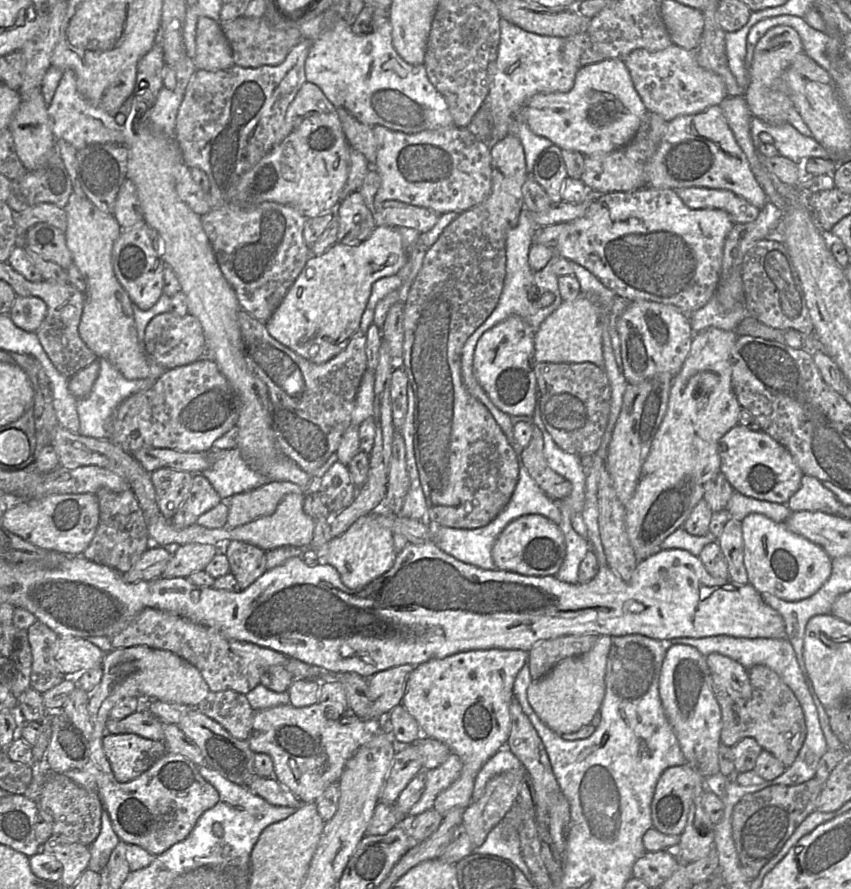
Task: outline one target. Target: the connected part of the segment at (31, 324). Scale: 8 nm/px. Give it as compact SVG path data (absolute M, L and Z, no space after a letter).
M16 296L9 312L13 323L27 332L36 332L47 315L47 306L38 297Z

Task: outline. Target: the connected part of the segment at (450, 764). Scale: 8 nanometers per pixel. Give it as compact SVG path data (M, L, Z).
M455 753L439 766L425 770L425 787L419 800L408 811L417 815L433 807L437 795L446 789L460 774L462 763Z

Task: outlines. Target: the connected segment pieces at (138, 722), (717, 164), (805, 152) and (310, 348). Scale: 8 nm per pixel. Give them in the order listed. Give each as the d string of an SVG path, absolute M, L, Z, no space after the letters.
M144 706L123 719L115 720L109 718L106 722L106 733L133 733L147 739L163 742L165 738L163 723L145 709Z
M719 105L669 121L657 150L646 165L645 174L646 187L726 189L760 210L769 202Z
M753 116L751 119L751 138L753 145L758 149L760 145L759 134L769 133L773 139L779 154L803 164L808 158L829 158L831 154L819 144L812 136L802 135L788 122L770 124Z
M375 227L358 242L337 242L320 255L310 255L280 305L265 322L269 334L287 348L316 364L325 363L343 351L360 332L361 317L373 284L380 278L397 275L407 262L407 251L400 233L395 228L397 227Z

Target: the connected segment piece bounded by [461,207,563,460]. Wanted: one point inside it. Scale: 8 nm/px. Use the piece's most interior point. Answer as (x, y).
(523, 288)

